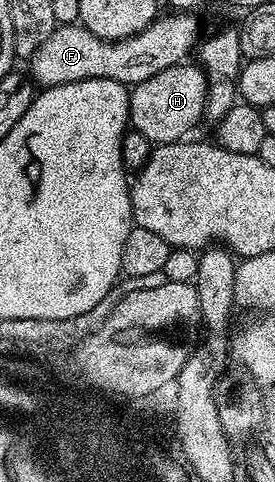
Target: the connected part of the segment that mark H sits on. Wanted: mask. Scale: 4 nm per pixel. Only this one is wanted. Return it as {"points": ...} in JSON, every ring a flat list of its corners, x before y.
{"points":[[177,63,147,80,134,83,129,90,129,121,132,129,143,133,152,145,182,141,204,117,208,82,200,65]]}

